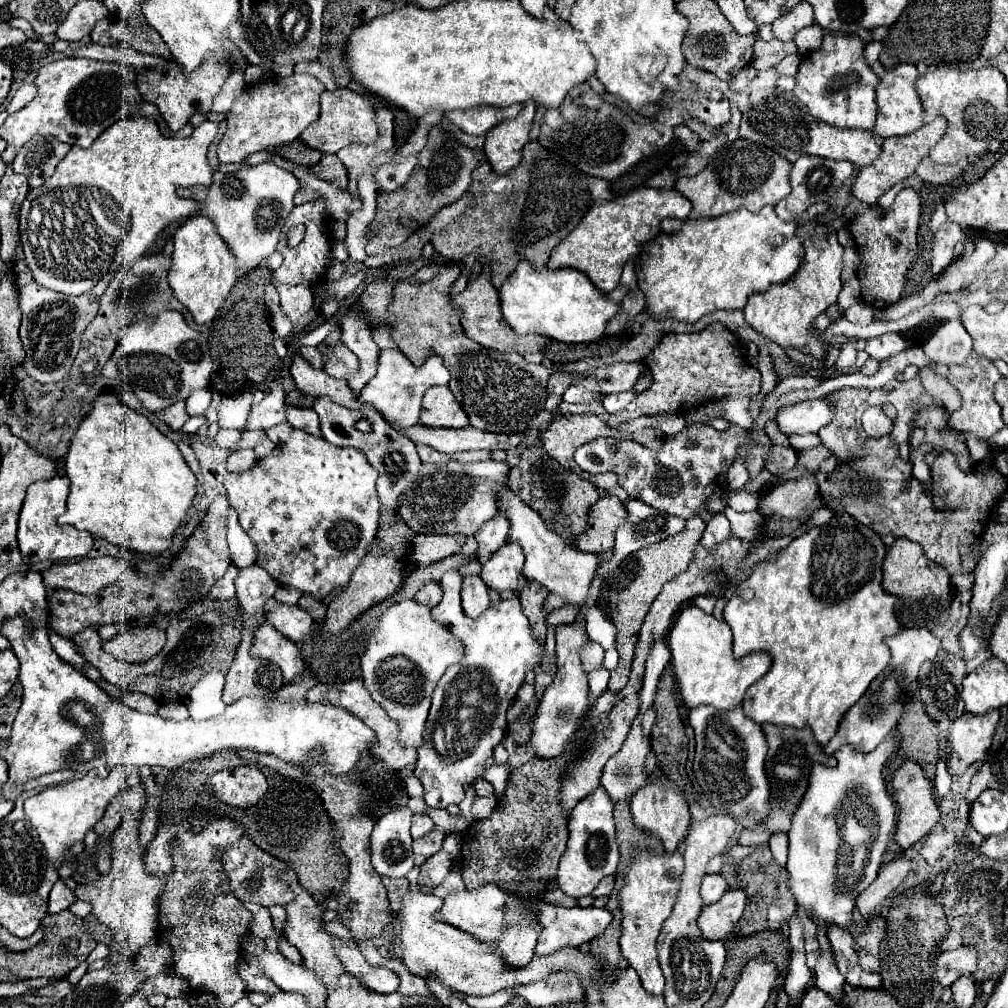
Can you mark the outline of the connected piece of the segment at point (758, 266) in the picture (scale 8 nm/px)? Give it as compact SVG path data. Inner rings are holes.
M764 206L760 212L740 208L720 218L686 220L680 232L658 234L656 240L642 248L636 272L638 288L646 296L646 310L658 318L696 322L708 312L744 308L750 294L768 290L770 284L786 282L800 268L804 248L794 232L796 224L780 220L772 206Z

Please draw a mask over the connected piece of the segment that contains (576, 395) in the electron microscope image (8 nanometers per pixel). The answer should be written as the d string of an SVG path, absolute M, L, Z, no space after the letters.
M570 386L570 388L564 392L562 400L566 400L566 402L574 402L574 404L580 404L580 402L592 402L592 400L598 400L598 402L600 402L600 394L592 394L592 392L588 392L584 386Z

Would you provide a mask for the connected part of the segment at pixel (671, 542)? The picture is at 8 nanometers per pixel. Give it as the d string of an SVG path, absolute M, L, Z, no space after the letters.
M690 516L686 520L686 526L682 530L682 534L676 534L672 538L660 540L656 544L650 544L642 550L638 550L636 554L630 554L604 582L600 588L600 598L602 604L606 608L606 612L610 614L612 622L616 624L616 650L620 654L620 662L618 668L610 674L610 684L608 690L612 692L620 692L630 676L630 666L632 666L632 658L634 658L634 646L638 640L638 632L642 626L642 620L650 608L650 604L656 600L656 596L660 594L662 586L676 578L680 572L684 572L694 556L694 546L700 542L702 532L704 532L706 524L700 516Z

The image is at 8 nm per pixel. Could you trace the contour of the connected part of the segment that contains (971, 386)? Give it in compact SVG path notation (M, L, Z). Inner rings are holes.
M970 354L968 360L964 362L964 366L950 366L948 376L950 384L954 384L958 388L958 392L962 394L962 408L958 408L956 412L950 414L950 428L958 430L958 432L970 432L972 436L980 438L980 440L988 440L994 432L998 432L1004 422L1000 416L1000 404L994 400L992 392L994 392L994 384L1002 378L1002 374L996 370L994 362L988 358L982 358L978 354Z

